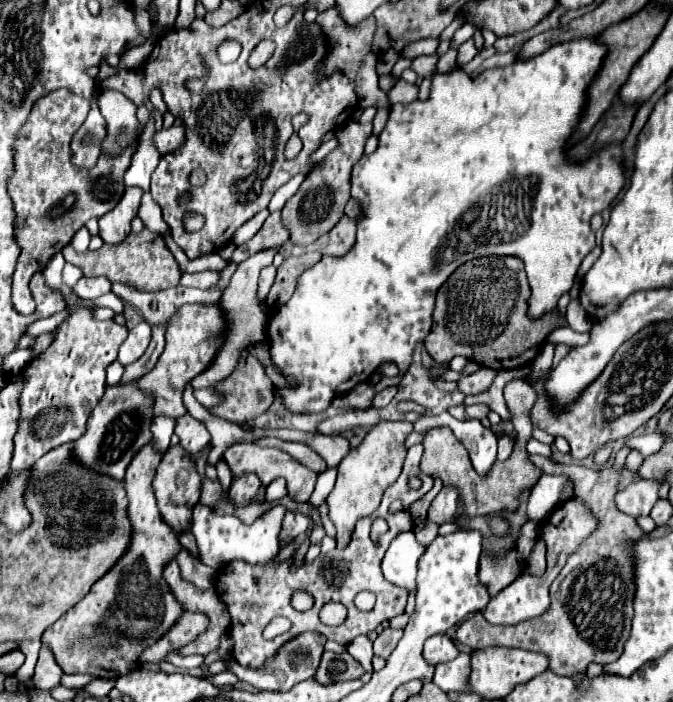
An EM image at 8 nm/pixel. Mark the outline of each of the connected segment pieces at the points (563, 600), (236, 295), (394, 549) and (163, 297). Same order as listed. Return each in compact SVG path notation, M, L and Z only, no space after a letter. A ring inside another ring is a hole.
M620 449L616 453L616 459L610 467L602 469L586 469L582 465L566 465L566 463L555 463L540 455L528 454L530 462L542 469L545 474L563 475L568 473L574 479L574 495L582 497L582 501L596 513L600 519L600 527L596 529L594 535L590 535L584 545L568 559L566 567L560 571L560 575L554 579L550 585L550 607L544 615L538 615L536 619L526 619L524 623L512 625L512 627L500 627L500 625L490 625L486 623L482 611L476 611L470 619L462 621L458 625L458 641L464 645L470 645L472 649L486 649L492 645L502 645L502 647L520 647L526 651L540 651L546 653L550 659L550 669L556 675L576 675L580 671L586 671L588 663L600 663L608 665L614 663L622 655L622 645L626 643L632 627L632 611L634 611L634 595L636 595L636 583L634 583L634 559L632 559L632 549L636 543L636 519L630 515L624 515L622 511L616 511L616 491L618 483L622 479L622 469L624 469L624 459L630 451Z
M280 247L260 251L260 253L248 257L246 261L242 261L238 265L236 273L232 275L230 285L224 289L224 293L220 297L220 307L224 307L224 311L228 311L228 339L224 339L224 347L220 347L220 355L216 355L216 359L212 361L212 367L208 367L208 371L202 371L200 375L196 375L196 379L192 379L194 381L194 389L212 387L216 381L220 381L226 375L230 375L234 371L236 361L238 361L240 347L248 347L254 341L264 339L268 315L266 315L264 305L260 303L260 299L256 299L256 285L258 285L258 273L260 273L260 269L272 263L272 257L274 257L274 253L278 253L278 249Z
M412 531L400 533L388 547L388 553L382 561L384 577L404 587L408 593L416 591L416 563L420 555L424 553L424 547L414 539Z
M114 283L112 291L116 297L126 299L132 303L136 309L140 309L142 317L148 321L152 327L168 327L174 311L180 309L186 303L198 303L198 305L212 305L218 301L220 293L218 291L202 291L196 287L170 287L164 291L148 293L148 291L138 291L134 287Z

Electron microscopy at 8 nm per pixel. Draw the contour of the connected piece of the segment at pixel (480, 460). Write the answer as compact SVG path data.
M442 413L418 419L414 423L414 431L424 431L428 427L440 427L440 425L448 425L454 431L458 441L468 449L472 465L480 475L484 475L492 467L492 463L496 461L496 445L498 445L498 439L492 429L486 429L476 419L458 421L450 413Z

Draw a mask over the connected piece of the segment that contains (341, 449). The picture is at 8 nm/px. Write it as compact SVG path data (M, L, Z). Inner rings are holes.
M276 429L270 435L280 437L284 441L300 441L312 447L326 463L328 467L336 467L344 455L348 455L350 439L344 435L322 435L322 433L306 433L306 431L290 431L290 429Z

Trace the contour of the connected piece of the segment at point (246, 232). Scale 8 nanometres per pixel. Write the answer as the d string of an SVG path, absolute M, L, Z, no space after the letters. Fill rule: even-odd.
M264 209L264 211L260 211L260 215L254 215L248 223L244 223L244 227L240 227L238 231L236 231L236 235L234 235L234 243L236 245L242 245L242 243L246 243L248 239L252 239L256 233L258 233L258 229L262 227L262 223L266 221L266 217L268 217L270 213L268 213L268 209Z

